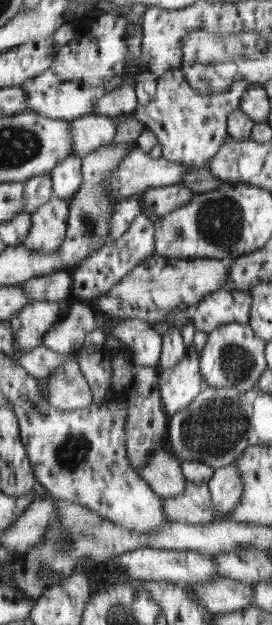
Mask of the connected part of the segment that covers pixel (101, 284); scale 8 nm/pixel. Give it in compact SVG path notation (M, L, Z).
M139 214L125 233L115 241L105 242L103 247L93 254L85 256L79 265L71 271L73 296L94 299L105 295L123 276L131 272L145 258L155 255L155 225L146 214Z

